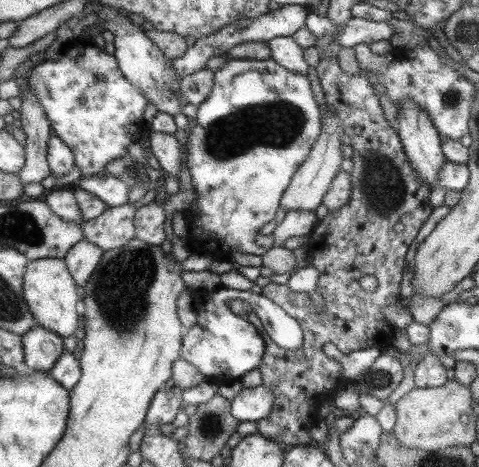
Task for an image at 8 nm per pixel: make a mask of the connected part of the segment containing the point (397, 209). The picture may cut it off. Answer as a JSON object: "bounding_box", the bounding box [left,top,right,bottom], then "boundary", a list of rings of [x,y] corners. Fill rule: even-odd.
{"bounding_box":[238,57,433,446],"boundary":[[[322,57],[319,59],[318,65],[315,67],[317,77],[319,78],[319,83],[321,85],[323,95],[325,97],[326,103],[330,105],[329,111],[335,114],[335,117],[339,120],[341,131],[344,135],[347,135],[350,138],[350,146],[352,146],[352,156],[350,157],[350,161],[352,162],[352,171],[349,174],[349,181],[350,181],[350,198],[344,206],[340,209],[328,211],[328,214],[324,216],[321,220],[319,220],[316,224],[316,227],[309,233],[307,236],[308,239],[308,251],[309,254],[313,257],[310,263],[310,266],[316,271],[319,272],[319,276],[316,282],[316,289],[315,291],[318,292],[318,295],[322,297],[322,302],[324,305],[322,307],[315,307],[314,305],[310,305],[309,296],[306,293],[294,293],[288,289],[286,284],[274,284],[274,282],[269,282],[266,286],[261,287],[261,294],[264,297],[272,300],[278,307],[281,307],[290,317],[293,317],[297,322],[298,325],[301,327],[301,332],[303,335],[302,345],[292,350],[285,350],[280,346],[272,347],[270,345],[270,338],[264,331],[262,331],[262,327],[260,327],[260,323],[258,323],[258,319],[252,315],[252,311],[248,313],[248,315],[244,315],[242,313],[242,309],[238,309],[240,311],[240,317],[244,317],[248,323],[252,323],[256,329],[258,329],[258,333],[264,341],[264,353],[262,359],[260,360],[260,364],[258,364],[258,371],[261,375],[261,384],[264,387],[268,387],[269,391],[272,393],[273,401],[272,401],[272,408],[270,408],[270,412],[268,415],[261,420],[255,421],[256,423],[256,432],[258,435],[262,435],[262,437],[266,437],[272,441],[276,441],[276,443],[285,443],[286,445],[292,446],[302,446],[307,445],[308,441],[310,440],[310,428],[315,426],[318,423],[319,418],[316,416],[317,409],[319,405],[325,401],[329,401],[334,393],[337,392],[341,388],[341,386],[346,385],[346,381],[342,378],[342,371],[340,370],[340,363],[326,356],[322,352],[322,345],[326,345],[326,343],[333,343],[336,345],[336,349],[340,351],[340,353],[350,353],[351,351],[358,351],[359,349],[366,349],[368,347],[378,347],[382,351],[387,349],[390,345],[392,340],[394,339],[394,334],[396,330],[386,319],[384,315],[382,315],[382,309],[386,305],[390,305],[393,303],[398,302],[400,299],[400,281],[402,281],[402,271],[405,268],[405,257],[406,252],[408,251],[408,247],[412,243],[414,237],[416,237],[416,233],[418,233],[418,229],[422,227],[422,223],[426,222],[428,219],[428,215],[433,210],[432,206],[430,206],[429,201],[429,194],[430,188],[428,185],[425,185],[415,173],[415,169],[410,166],[410,163],[407,161],[406,155],[404,154],[402,145],[400,144],[397,132],[391,129],[391,126],[388,124],[387,119],[384,118],[384,113],[381,111],[380,104],[377,98],[377,95],[374,94],[374,88],[370,86],[370,82],[366,80],[362,75],[358,77],[353,77],[350,73],[341,69],[337,57]],[[362,275],[373,275],[377,281],[377,286],[374,291],[364,291],[359,285],[359,279]]]}

